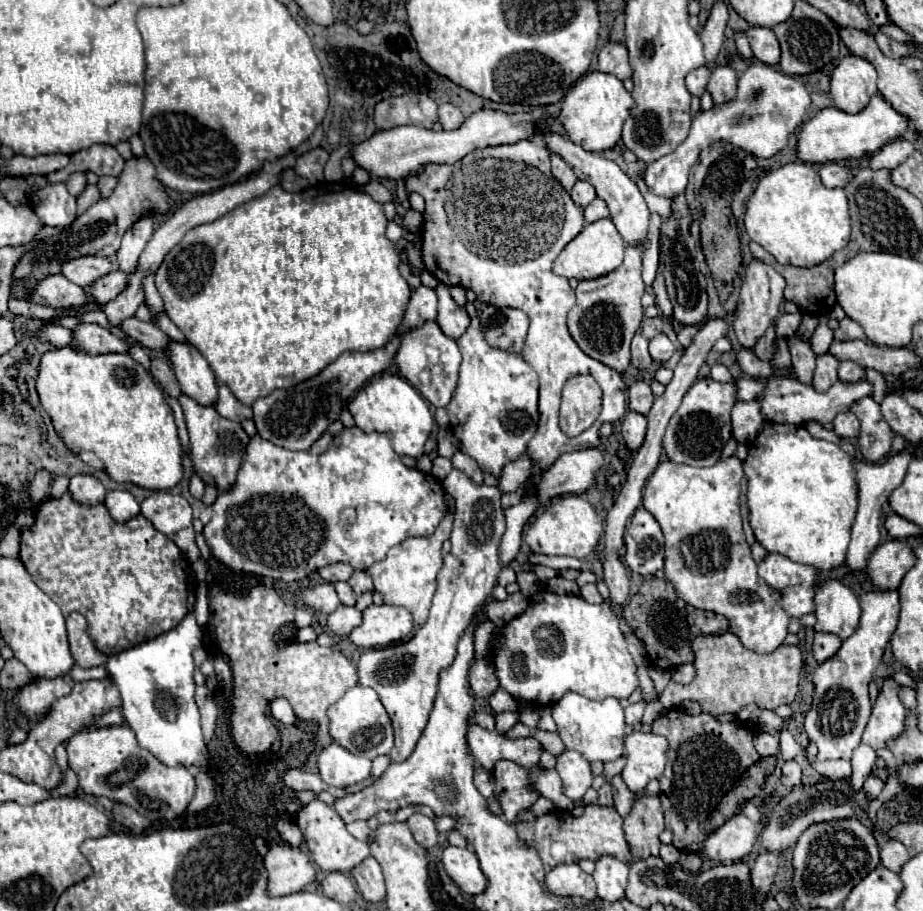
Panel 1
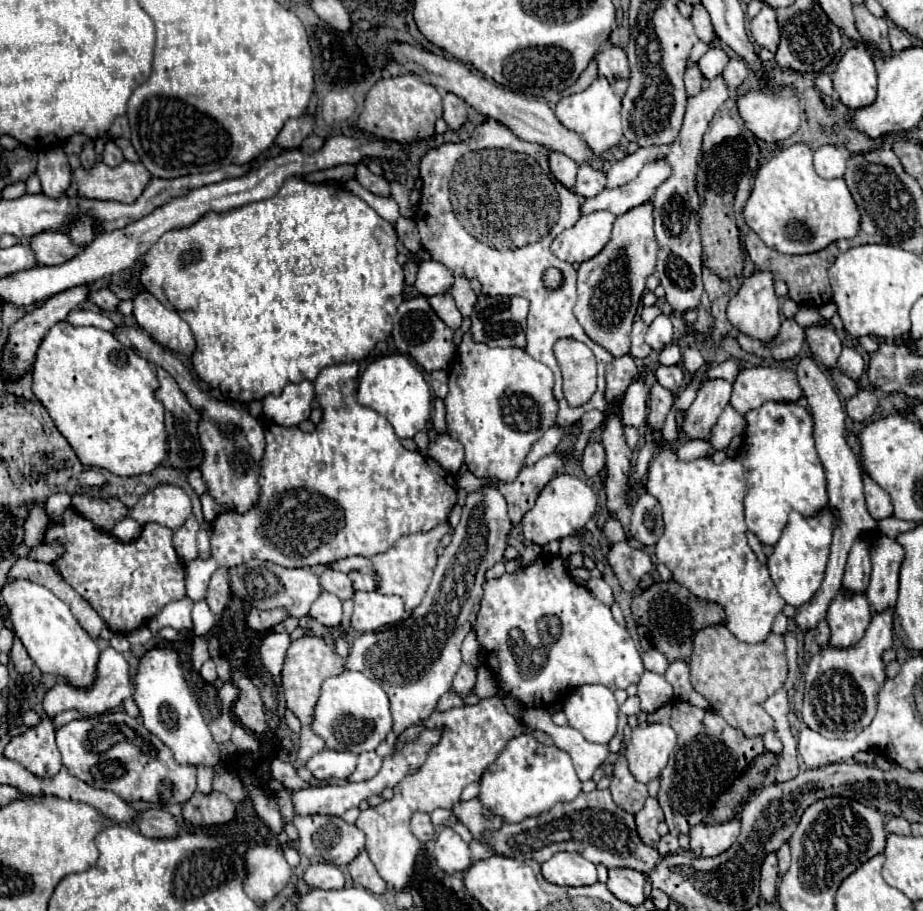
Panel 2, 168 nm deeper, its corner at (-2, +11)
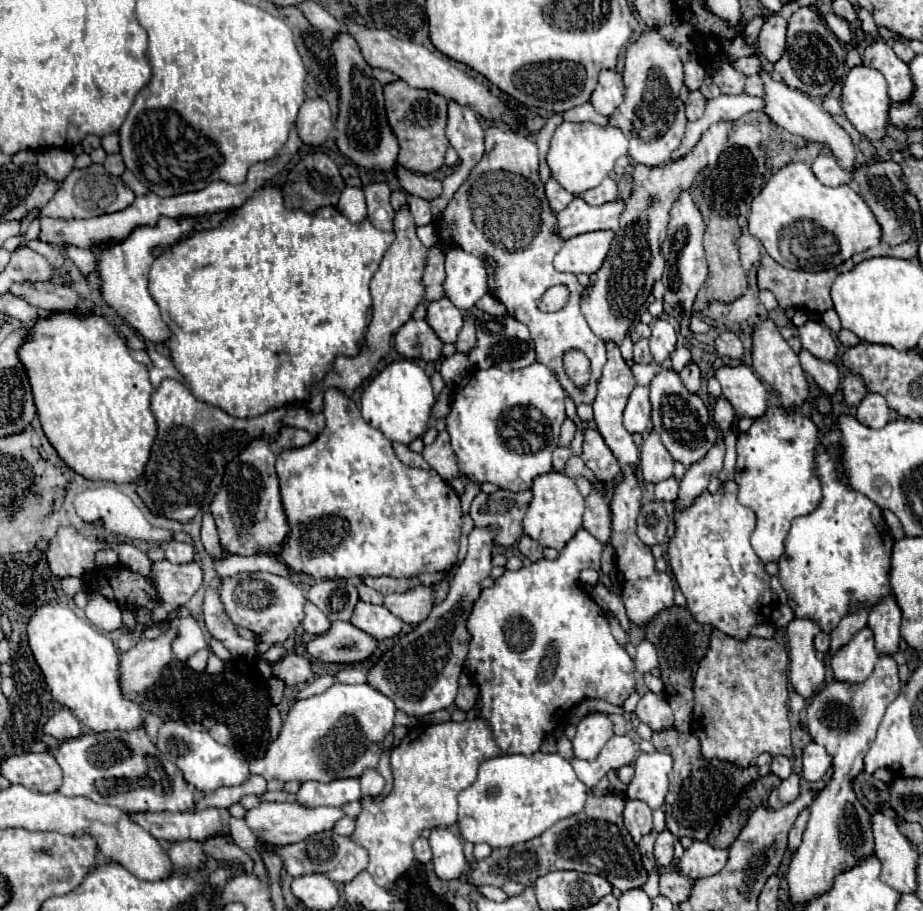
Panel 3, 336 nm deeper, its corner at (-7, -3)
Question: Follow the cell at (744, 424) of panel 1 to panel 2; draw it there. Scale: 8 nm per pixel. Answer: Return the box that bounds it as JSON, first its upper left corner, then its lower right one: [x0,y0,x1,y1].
[709,405,747,449]

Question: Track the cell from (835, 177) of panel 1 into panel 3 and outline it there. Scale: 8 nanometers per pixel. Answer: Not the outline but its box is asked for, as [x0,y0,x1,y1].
[812,153,852,187]

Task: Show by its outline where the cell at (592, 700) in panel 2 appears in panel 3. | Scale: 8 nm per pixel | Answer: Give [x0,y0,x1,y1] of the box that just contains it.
[572,713,614,761]

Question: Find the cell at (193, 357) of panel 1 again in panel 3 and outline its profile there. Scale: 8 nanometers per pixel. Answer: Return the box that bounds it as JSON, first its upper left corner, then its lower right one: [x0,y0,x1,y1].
[92,217,198,343]

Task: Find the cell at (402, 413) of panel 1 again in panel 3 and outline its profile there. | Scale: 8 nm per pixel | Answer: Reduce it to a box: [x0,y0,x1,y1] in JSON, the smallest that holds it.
[360,359,434,445]

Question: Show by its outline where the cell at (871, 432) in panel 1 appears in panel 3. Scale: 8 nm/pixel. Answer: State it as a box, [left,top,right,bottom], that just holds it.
[798,349,840,393]

